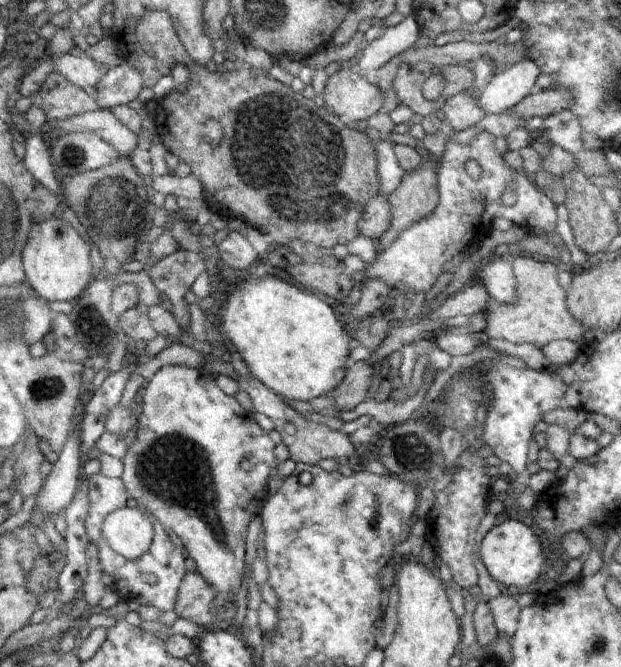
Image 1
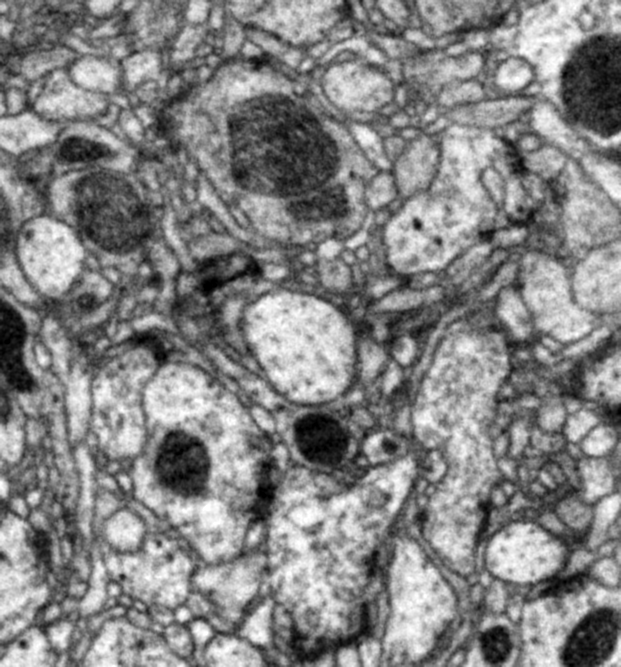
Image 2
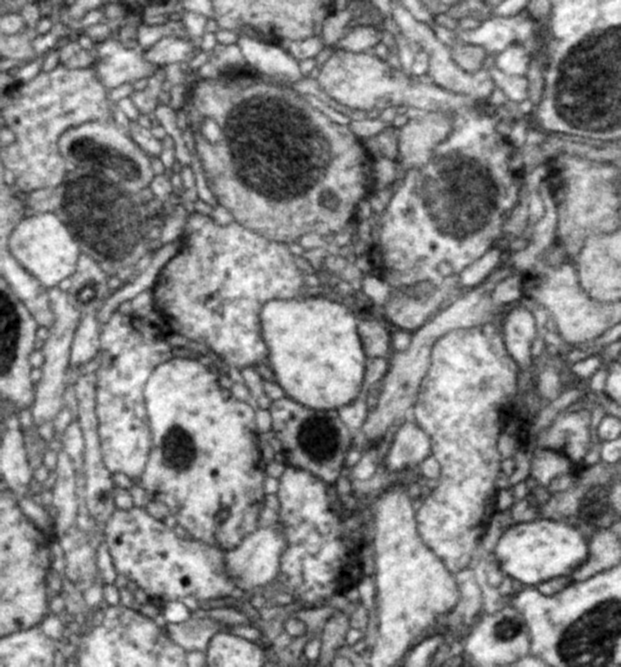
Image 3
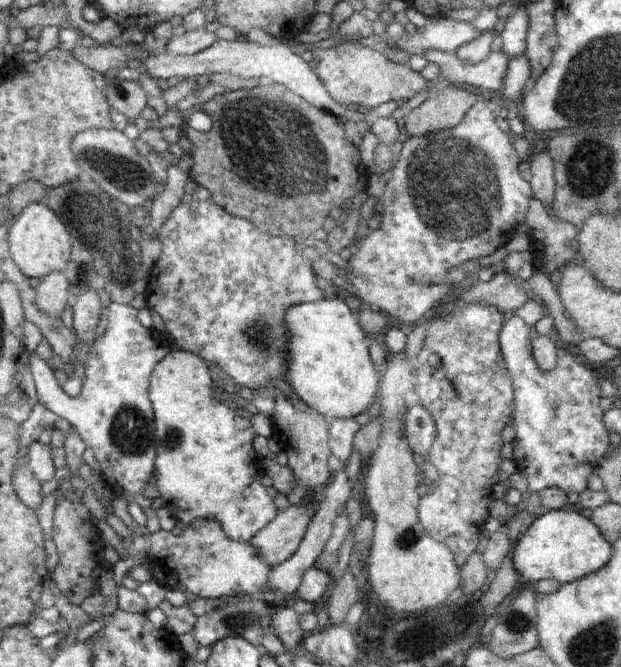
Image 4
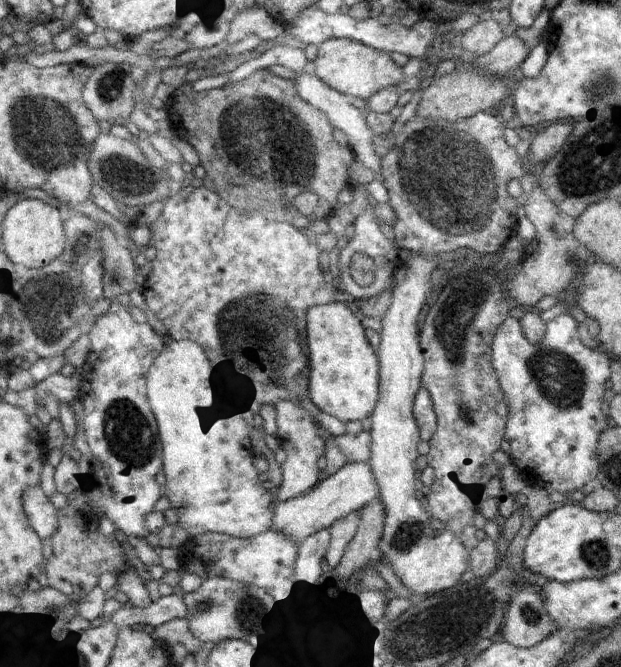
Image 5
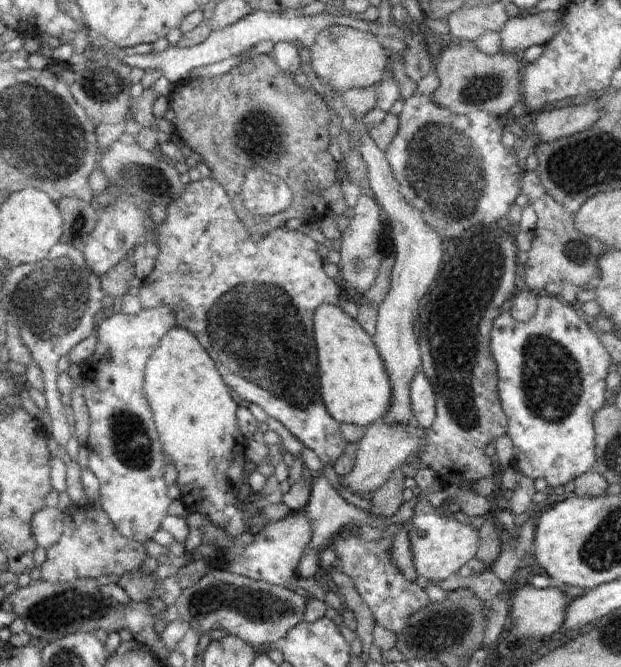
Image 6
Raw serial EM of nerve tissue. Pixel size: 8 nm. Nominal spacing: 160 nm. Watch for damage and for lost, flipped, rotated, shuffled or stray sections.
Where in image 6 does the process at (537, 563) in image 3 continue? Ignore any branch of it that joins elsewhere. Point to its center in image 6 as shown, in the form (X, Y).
(582, 542)

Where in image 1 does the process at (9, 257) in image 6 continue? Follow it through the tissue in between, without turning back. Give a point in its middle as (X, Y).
(57, 264)

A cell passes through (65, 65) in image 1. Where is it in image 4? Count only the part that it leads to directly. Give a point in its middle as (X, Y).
(279, 64)

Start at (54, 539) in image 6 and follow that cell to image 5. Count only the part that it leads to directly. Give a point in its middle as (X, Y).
(42, 513)

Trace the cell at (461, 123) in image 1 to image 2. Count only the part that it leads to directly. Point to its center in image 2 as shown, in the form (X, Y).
(457, 93)

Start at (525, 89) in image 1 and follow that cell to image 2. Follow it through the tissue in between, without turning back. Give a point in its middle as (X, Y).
(512, 76)

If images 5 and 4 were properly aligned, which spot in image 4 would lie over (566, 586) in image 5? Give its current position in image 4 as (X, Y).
(566, 586)

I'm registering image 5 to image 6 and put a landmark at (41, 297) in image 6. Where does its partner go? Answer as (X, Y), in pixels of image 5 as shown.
(41, 297)

